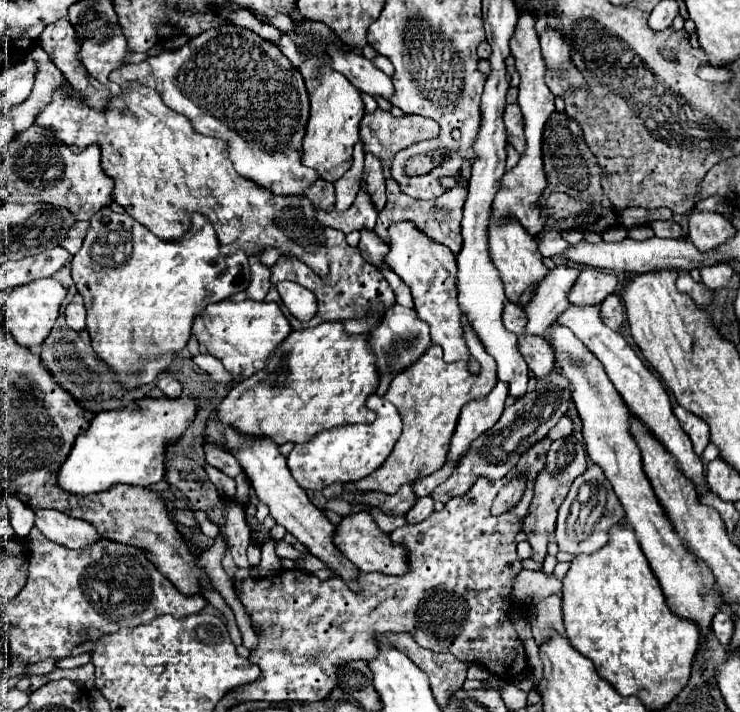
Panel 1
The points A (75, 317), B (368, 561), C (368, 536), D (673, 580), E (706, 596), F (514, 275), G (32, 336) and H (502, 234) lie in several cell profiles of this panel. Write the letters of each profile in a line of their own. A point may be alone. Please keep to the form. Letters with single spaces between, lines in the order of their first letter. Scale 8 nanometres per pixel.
A
B C
D E
F H
G

